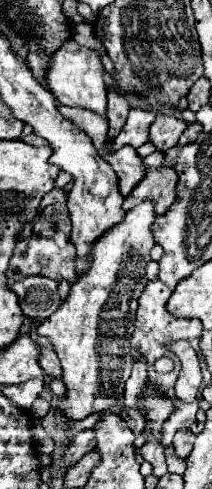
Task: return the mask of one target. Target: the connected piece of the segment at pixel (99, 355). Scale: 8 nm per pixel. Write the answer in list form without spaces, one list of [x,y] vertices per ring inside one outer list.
[[[143,201],[125,213],[123,221],[107,229],[89,253],[89,269],[71,283],[67,299],[59,309],[39,323],[37,333],[49,337],[61,359],[67,399],[59,403],[71,419],[85,419],[91,413],[107,411],[125,389],[133,359],[129,353],[131,327],[135,323],[137,299],[147,287],[145,267],[151,261],[149,251],[155,245],[151,227],[155,221],[155,201]]]

